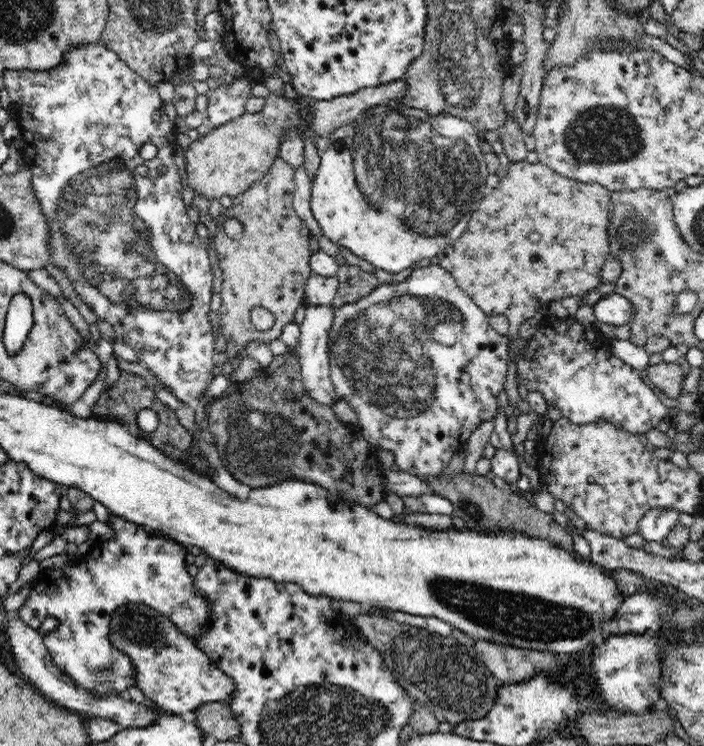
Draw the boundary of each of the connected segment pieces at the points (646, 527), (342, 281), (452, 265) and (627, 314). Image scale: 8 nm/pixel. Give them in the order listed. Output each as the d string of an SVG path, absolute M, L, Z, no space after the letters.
M656 508L649 510L648 514L640 520L637 533L650 542L661 542L667 538L668 533L679 522L680 510L673 508Z
M347 263L339 266L336 275L338 277L338 290L330 304L334 309L368 296L378 286L374 273L365 272L357 266Z
M522 161L522 162L511 162L508 165L508 169L506 171L506 175L502 176L502 178L499 180L499 184L497 188L493 188L489 190L485 197L480 201L480 204L478 205L478 208L471 214L471 217L469 218L468 224L464 232L461 234L460 238L456 239L453 244L449 245L447 248L444 248L436 257L435 262L440 265L442 268L445 268L450 274L455 278L455 281L458 283L458 286L466 292L466 294L488 315L493 314L503 314L508 319L508 332L507 337L514 342L515 338L519 336L518 330L520 328L520 325L523 324L523 322L526 322L526 320L529 320L540 310L540 307L547 307L548 303L550 301L566 298L566 297L580 297L582 294L586 294L586 292L590 292L590 290L594 290L602 284L602 266L604 266L605 261L611 257L610 253L610 241L608 240L608 222L610 221L610 194L611 192L606 189L606 187L603 187L602 185L598 183L590 183L586 184L580 181L573 181L571 178L562 176L554 170L552 170L549 166L546 166L542 163L530 163L528 161Z
M616 292L600 298L592 307L598 322L613 326L628 325L634 310L634 305Z

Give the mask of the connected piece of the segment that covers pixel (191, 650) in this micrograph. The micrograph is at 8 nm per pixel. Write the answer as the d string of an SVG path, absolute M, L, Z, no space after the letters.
M130 603L114 610L110 620L110 641L126 653L134 665L136 688L149 698L159 712L174 715L194 712L210 703L228 703L236 683L188 635L150 606Z

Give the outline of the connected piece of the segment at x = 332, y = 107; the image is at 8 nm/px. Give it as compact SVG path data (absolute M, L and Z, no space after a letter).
M404 77L399 78L391 83L386 83L375 87L366 87L356 91L352 94L342 95L338 98L333 98L329 101L313 102L316 110L314 110L314 120L306 124L305 130L300 132L300 136L304 141L304 166L307 175L310 179L316 176L320 164L320 155L316 149L315 142L321 136L328 136L330 132L336 130L338 127L347 125L359 119L367 109L373 107L386 106L391 99L402 98L406 91L406 84L404 84Z

